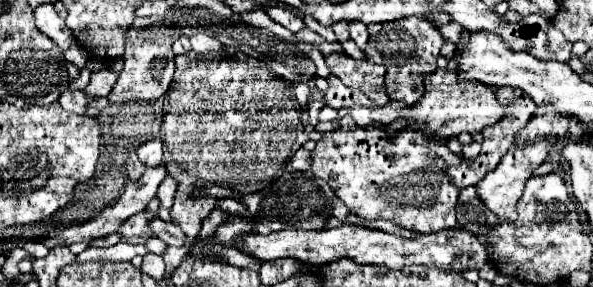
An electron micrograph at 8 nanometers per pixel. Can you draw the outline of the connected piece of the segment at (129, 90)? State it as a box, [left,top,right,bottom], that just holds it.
[107,28,175,104]

